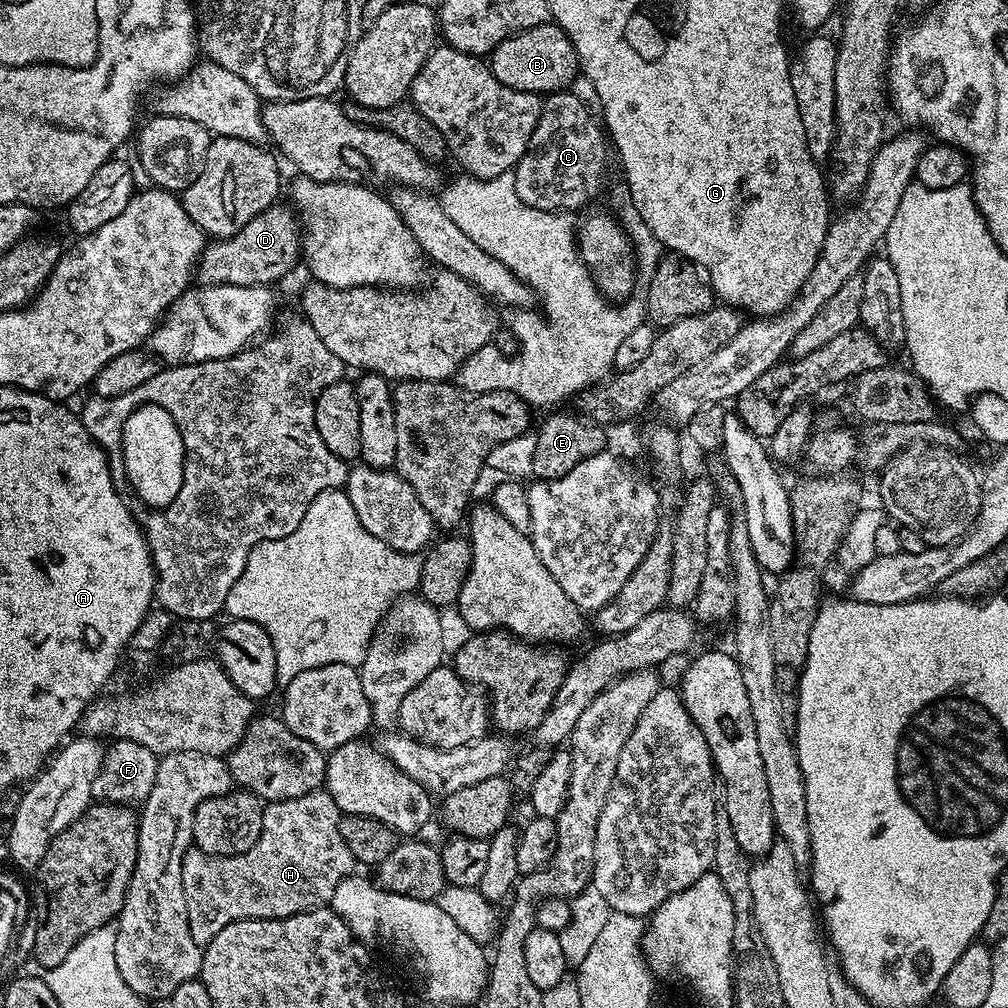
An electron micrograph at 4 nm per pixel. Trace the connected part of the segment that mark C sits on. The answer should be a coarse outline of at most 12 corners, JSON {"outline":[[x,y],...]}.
{"outline":[[547,93],[514,169],[526,206],[586,207],[604,188],[605,129]]}

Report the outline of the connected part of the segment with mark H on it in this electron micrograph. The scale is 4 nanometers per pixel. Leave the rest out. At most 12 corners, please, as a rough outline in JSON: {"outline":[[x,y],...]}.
{"outline":[[327,790],[264,804],[237,856],[189,847],[190,938],[327,905],[357,862]]}

